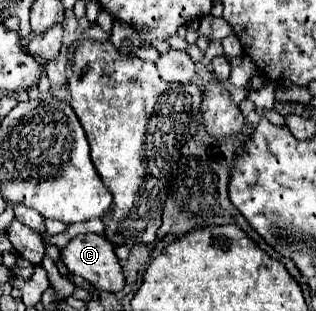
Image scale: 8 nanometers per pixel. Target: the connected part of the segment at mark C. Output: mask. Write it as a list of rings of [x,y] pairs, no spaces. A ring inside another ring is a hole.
[[[82,233],[72,237],[60,251],[60,259],[72,275],[86,279],[98,291],[118,293],[124,287],[124,273],[114,247],[102,235]]]

